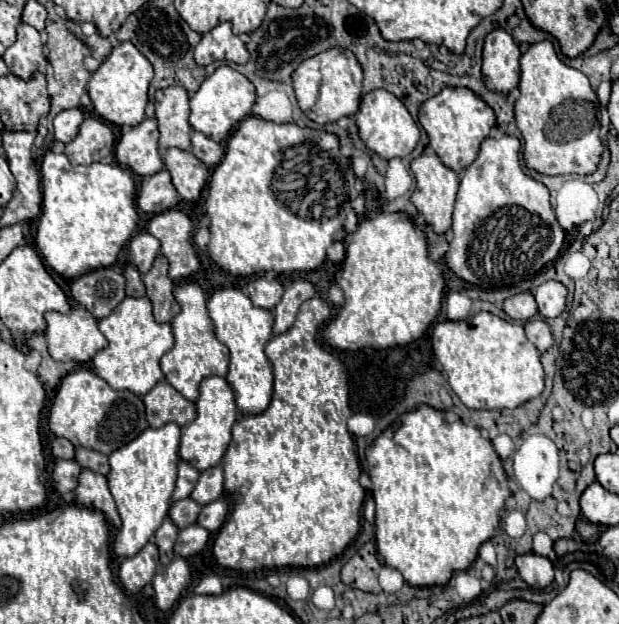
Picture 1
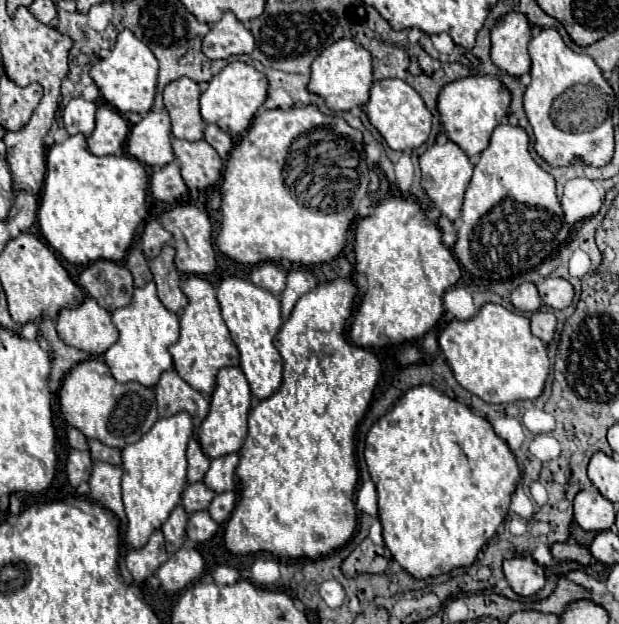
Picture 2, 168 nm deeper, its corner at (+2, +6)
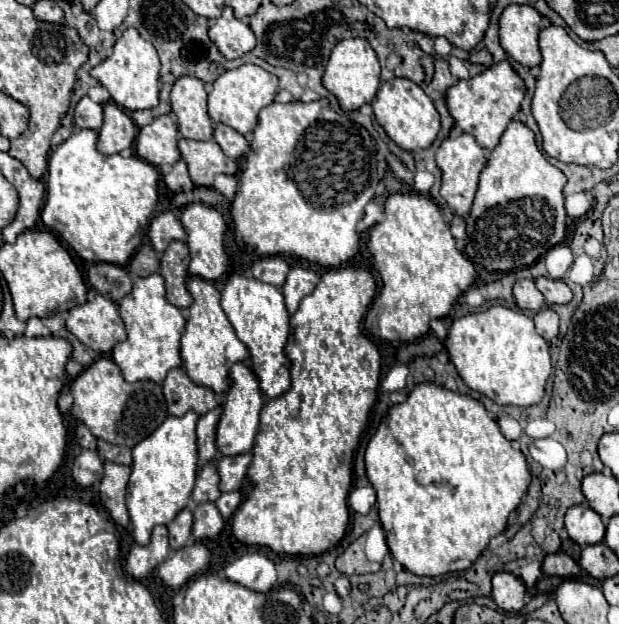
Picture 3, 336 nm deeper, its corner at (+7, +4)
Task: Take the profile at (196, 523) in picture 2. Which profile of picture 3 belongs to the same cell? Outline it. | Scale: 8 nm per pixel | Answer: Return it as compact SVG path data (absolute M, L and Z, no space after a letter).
M211 501L193 505L193 517L195 517L193 521L195 539L213 539L223 529L223 517Z

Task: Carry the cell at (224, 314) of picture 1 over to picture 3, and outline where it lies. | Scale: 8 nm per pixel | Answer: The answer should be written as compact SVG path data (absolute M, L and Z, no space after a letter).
M231 275L221 293L221 307L229 317L237 337L249 347L251 369L255 371L259 385L267 397L279 397L289 391L291 361L285 355L285 345L289 337L289 311L279 287L263 283L255 277Z

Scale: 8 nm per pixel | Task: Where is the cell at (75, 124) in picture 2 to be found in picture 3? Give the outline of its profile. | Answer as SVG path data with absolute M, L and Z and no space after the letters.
M83 97L75 107L75 127L99 131L103 127L103 105L93 103L89 97Z

